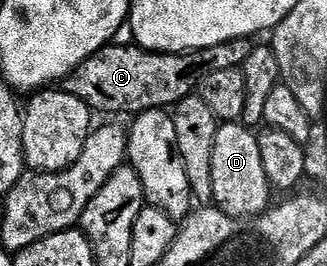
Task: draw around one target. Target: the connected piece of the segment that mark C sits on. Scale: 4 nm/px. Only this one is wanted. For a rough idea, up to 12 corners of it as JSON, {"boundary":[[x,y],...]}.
{"boundary":[[249,39],[192,52],[111,43],[68,77],[98,112],[169,109]]}

